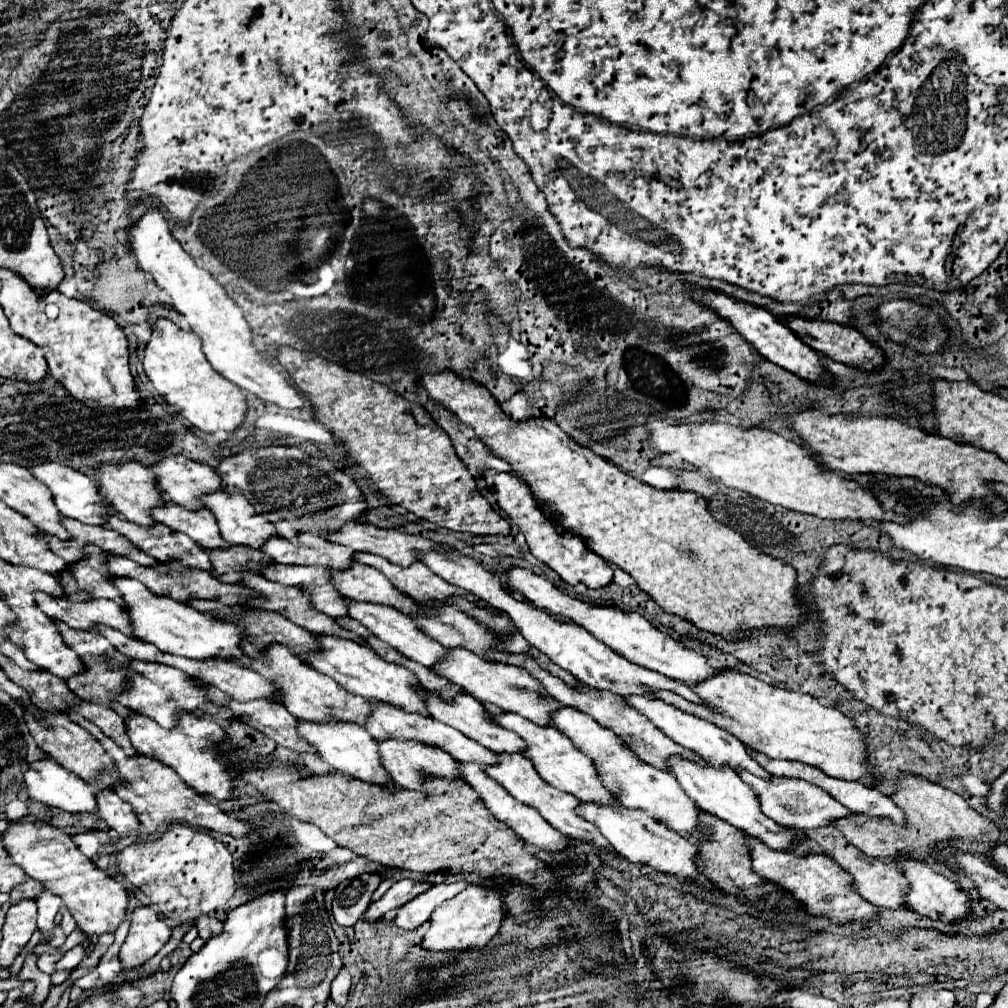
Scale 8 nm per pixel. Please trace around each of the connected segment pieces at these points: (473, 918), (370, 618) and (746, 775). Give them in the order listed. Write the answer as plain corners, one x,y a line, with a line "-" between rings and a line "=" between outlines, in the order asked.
468,885
456,897
448,899
436,907
434,915
430,917
430,929
426,931
426,935
422,939
422,947
432,949
432,951
480,949
498,933
504,917
506,917
504,891
500,887
=
346,599
348,601
348,615
356,621
360,621
362,625
366,625
378,639
382,639
384,643
392,645
396,651
400,651
402,655
406,655
412,661
422,663
424,667
430,667
430,663
434,663
434,659
438,659
438,655
442,655
444,647
430,639
428,635
424,635
408,615
402,615
398,609
388,607
388,605
380,605
380,603
370,603
370,601
356,601
356,599
=
738,769
736,773
756,793
762,813
766,813
770,819
774,819
782,827
794,827
794,829
804,831
804,829
828,825
838,817
850,815
850,811
846,807
842,807
838,801
834,801
832,795
828,795
826,791
822,791
820,787
816,787
812,783
804,783
804,781
792,779
792,777
774,777
774,775
770,779
762,779
762,777
752,775
746,769

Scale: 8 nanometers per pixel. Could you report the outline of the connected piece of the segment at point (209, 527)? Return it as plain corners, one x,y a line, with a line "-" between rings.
164,503
162,507
152,509
152,519
164,523
166,527
180,531
194,539
202,549
216,549
228,547
226,541
220,537
216,527
216,519
208,509
186,509
182,505

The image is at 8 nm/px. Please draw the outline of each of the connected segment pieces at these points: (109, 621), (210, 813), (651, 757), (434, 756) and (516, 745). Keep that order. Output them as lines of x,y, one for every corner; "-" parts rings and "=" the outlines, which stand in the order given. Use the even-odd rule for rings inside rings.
36,591
34,599
48,617
60,619
74,629
92,629
94,623
102,623
102,625
122,631
124,635
134,637
124,609
112,599
74,601
70,597
54,597
42,591
=
72,709
68,715
72,721
82,725
88,733
92,733
92,737
98,739
98,743
104,747
104,751
112,757
116,771
118,771
118,777
120,777
120,781
114,785
114,791
118,793
118,797
122,797
126,803
130,803
134,807
134,813
138,815
138,821
140,821
144,833
164,831
170,823
184,823
184,821
188,825
194,823
194,827
200,827
200,829
214,829
214,831
228,833
234,837
242,837
250,831
250,825
228,817
216,805
212,805
202,795
198,795
192,787
186,787
186,783
182,783
182,779
178,779
178,775
174,775
174,771
168,765
158,763
156,759
150,759
142,753
128,757
128,755
124,755
122,747
118,747
114,743
114,739
106,737
94,723
90,723
88,719
84,719
82,715
78,715
=
488,649
486,651
486,655
490,657
490,659
496,659
496,661
502,661
502,663
510,663
510,665
516,665
516,667
522,667
522,669
526,669
534,679
538,679
540,683
542,683
542,687
548,691
548,695
550,697
554,697
554,699
558,699
560,703
566,703
566,705
570,705
570,707
578,707
578,711
586,711
590,717
594,717
598,723
604,723
604,727
608,727
608,729
612,729
620,739
624,739
630,747
632,747
632,751
642,759
642,761
646,761
646,763
650,763
650,765
654,765
654,767
658,767
658,769
666,769
666,759
670,757
670,755
674,755
674,753
682,753
682,755
686,755
686,759
696,759
698,755
694,755
692,751
686,751
686,747
680,747
678,743
674,743
672,739
668,739
666,735
662,735
662,731
658,731
644,715
640,715
638,711
634,711
632,707
628,707
626,705
626,701
620,697
620,695
616,695
616,693
612,693
612,691
600,691
600,689
594,689
594,687
588,687
586,683
576,683
576,685
568,685
566,681
562,681
560,677
554,677
550,671
546,671
546,669
542,669
540,665
538,665
538,661
534,659
534,657
530,657
530,655
516,655
516,653
506,653
506,651
496,651
496,649
-
630,739
636,739
634,743
630,743
=
402,739
378,741
378,755
380,755
382,767
390,773
392,781
402,787
414,787
414,789
422,787
422,775
442,775
446,779
460,777
458,769
454,767
454,759
446,751
418,741
402,741
=
416,687
416,693
424,699
426,709
430,711
430,715
432,715
434,719
438,719
438,721
442,721
442,723
448,723
448,725
454,725
454,729
458,729
460,733
464,733
464,735
470,737
472,741
480,743
482,747
486,747
486,749
490,749
490,751
496,751
496,753
502,753
502,751
508,751
508,753
516,753
516,751
518,751
518,753
520,753
520,751
522,751
522,741
518,739
518,735
512,735
510,731
506,731
506,729
502,729
502,727
494,727
494,725
486,719
486,715
482,715
484,705
482,705
478,699
474,699
472,695
456,693
450,701
446,701
446,699
442,699
438,693
426,691
426,689
422,689
422,687

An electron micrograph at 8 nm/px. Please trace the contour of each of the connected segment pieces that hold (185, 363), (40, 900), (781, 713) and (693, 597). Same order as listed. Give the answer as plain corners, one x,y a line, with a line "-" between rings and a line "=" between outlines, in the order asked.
156,319
152,325
152,337
144,347
144,373
150,383
160,391
168,405
174,405
180,415
184,415
194,427
216,433
228,431
232,433
242,421
246,411
246,397
244,393
218,375
208,359
202,353
202,343
194,333
186,333
176,327
170,319
=
42,891
34,901
38,905
38,929
42,931
42,937
50,937
50,933
52,933
50,945
60,947
66,941
66,937
60,931
60,927
54,925
54,917
56,917
58,909
62,907
62,899
58,899
50,891
=
720,669
712,677
692,685
702,703
692,703
672,691
654,691
658,699
686,713
698,715
736,735
744,745
774,759
792,759
822,769
830,777
870,783
866,745
854,723
834,707
822,705
812,695
772,687
736,669
=
450,369
434,373
432,377
422,375
418,379
418,385
426,389
428,397
434,403
442,405
464,425
472,427
480,441
496,457
510,465
512,473
528,485
532,497
552,521
562,523
562,527
572,535
578,535
590,551
624,569
636,581
636,585
648,593
666,613
694,621
694,625
704,631
722,633
726,639
738,639
750,629
792,627
804,617
806,609
798,605
794,591
796,571
780,559
772,559
756,551
750,543
744,541
740,533
714,521
706,509
706,499
698,497
696,493
656,489
638,481
636,477
620,471
616,465
592,453
588,447
576,443
568,433
560,429
554,419
532,417
526,421
514,421
500,409
498,401
486,387
478,385
472,379
460,379

